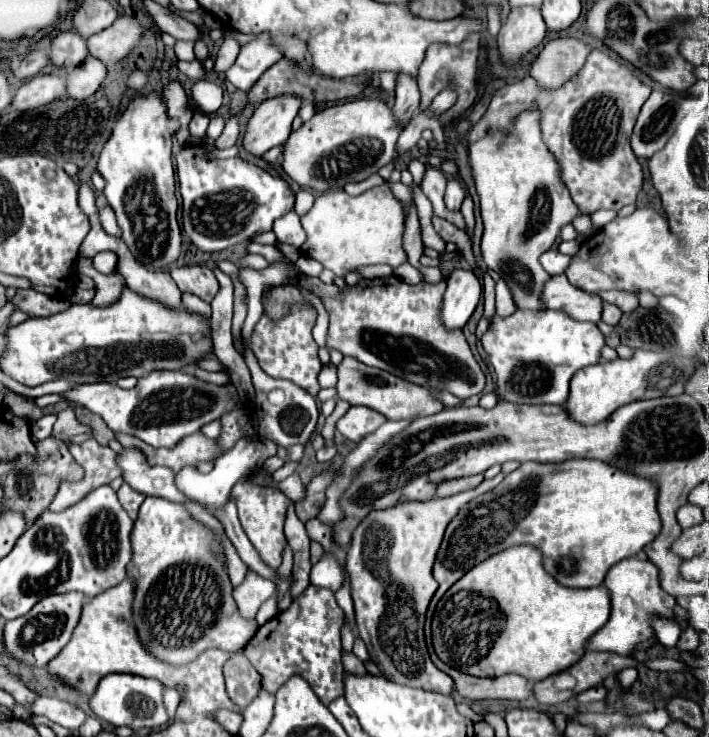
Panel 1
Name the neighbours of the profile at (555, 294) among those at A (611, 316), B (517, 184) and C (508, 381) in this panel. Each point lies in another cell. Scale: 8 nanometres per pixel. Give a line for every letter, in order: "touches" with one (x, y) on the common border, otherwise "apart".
A: touches (600, 310)
B: touches (540, 293)
C: touches (570, 316)

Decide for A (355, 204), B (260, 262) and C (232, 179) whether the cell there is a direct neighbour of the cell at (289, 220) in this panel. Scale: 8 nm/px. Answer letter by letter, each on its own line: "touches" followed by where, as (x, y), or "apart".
A: touches (303, 230)
B: apart
C: touches (279, 217)

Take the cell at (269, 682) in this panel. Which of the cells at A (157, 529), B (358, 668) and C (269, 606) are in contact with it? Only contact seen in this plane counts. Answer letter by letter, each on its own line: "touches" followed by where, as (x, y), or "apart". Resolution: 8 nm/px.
A: touches (249, 640)
B: touches (342, 664)
C: touches (268, 620)

